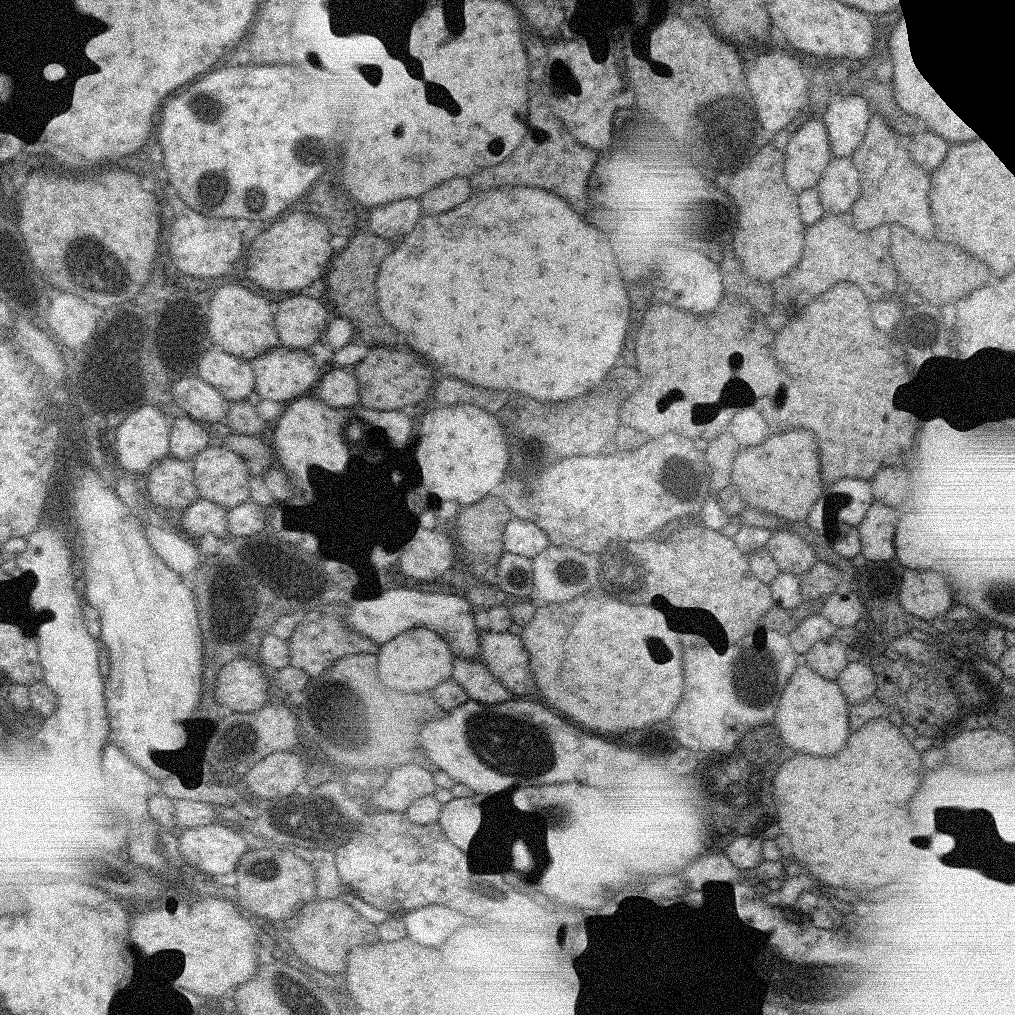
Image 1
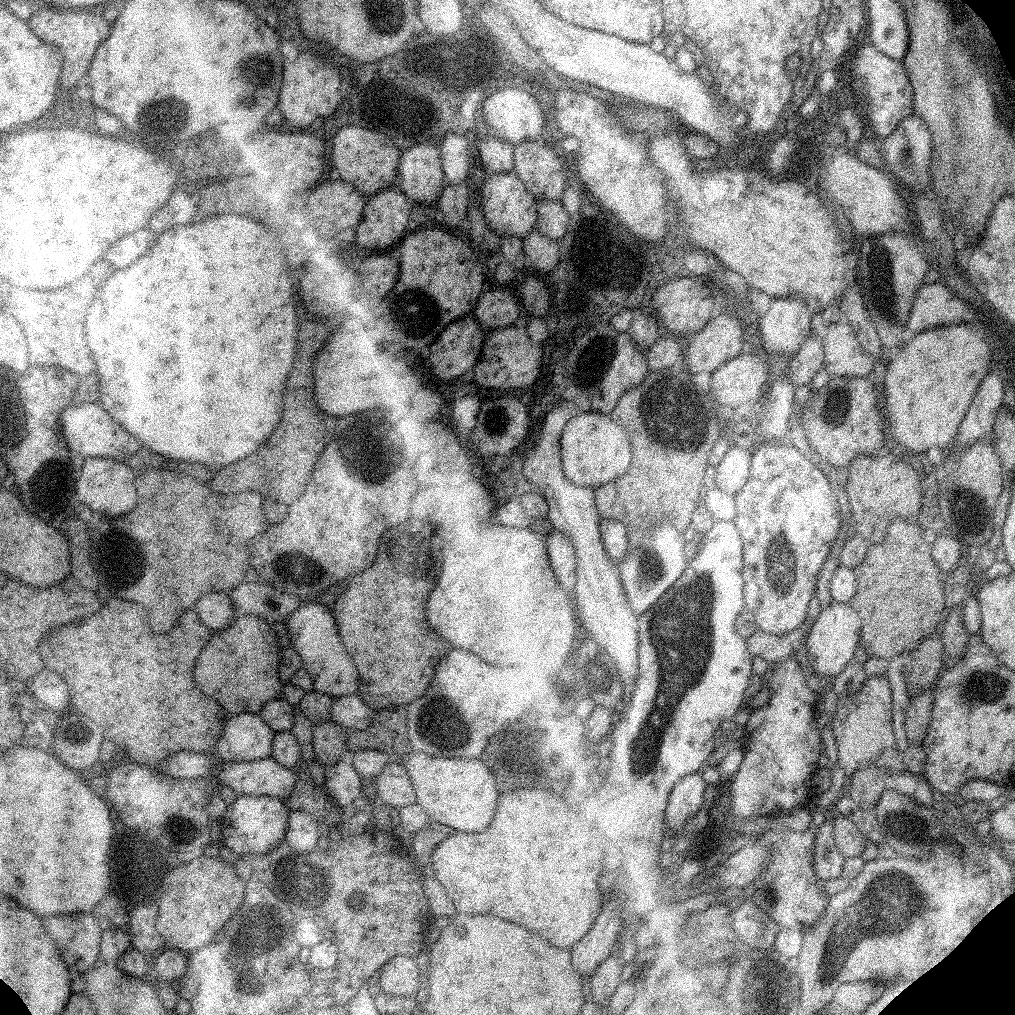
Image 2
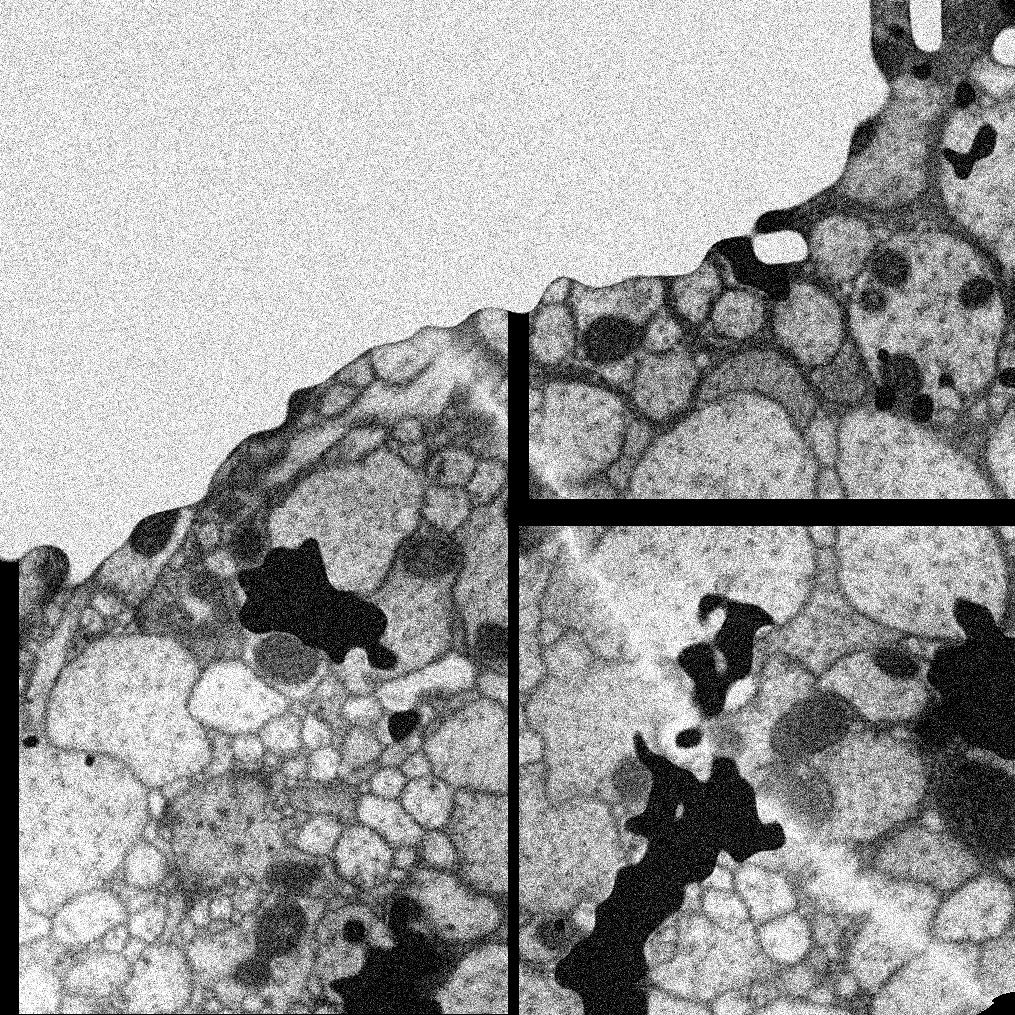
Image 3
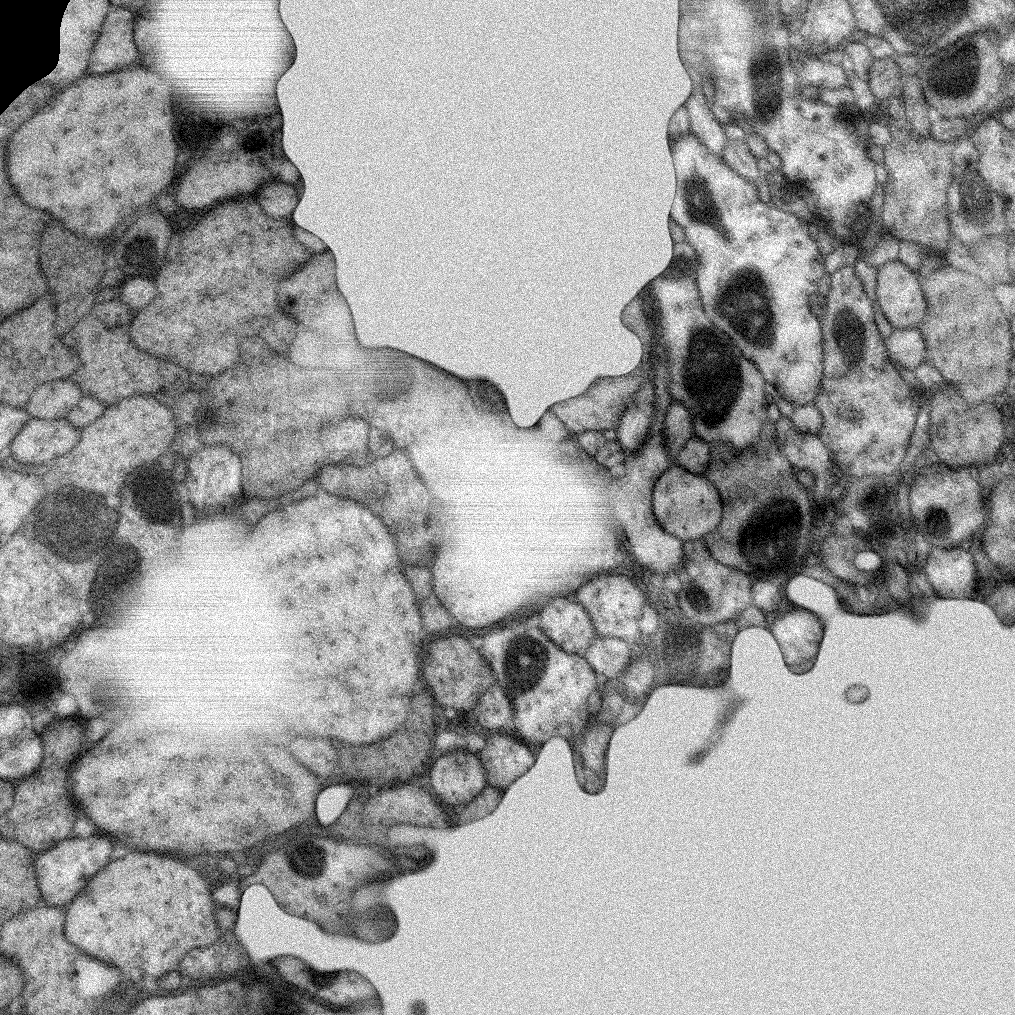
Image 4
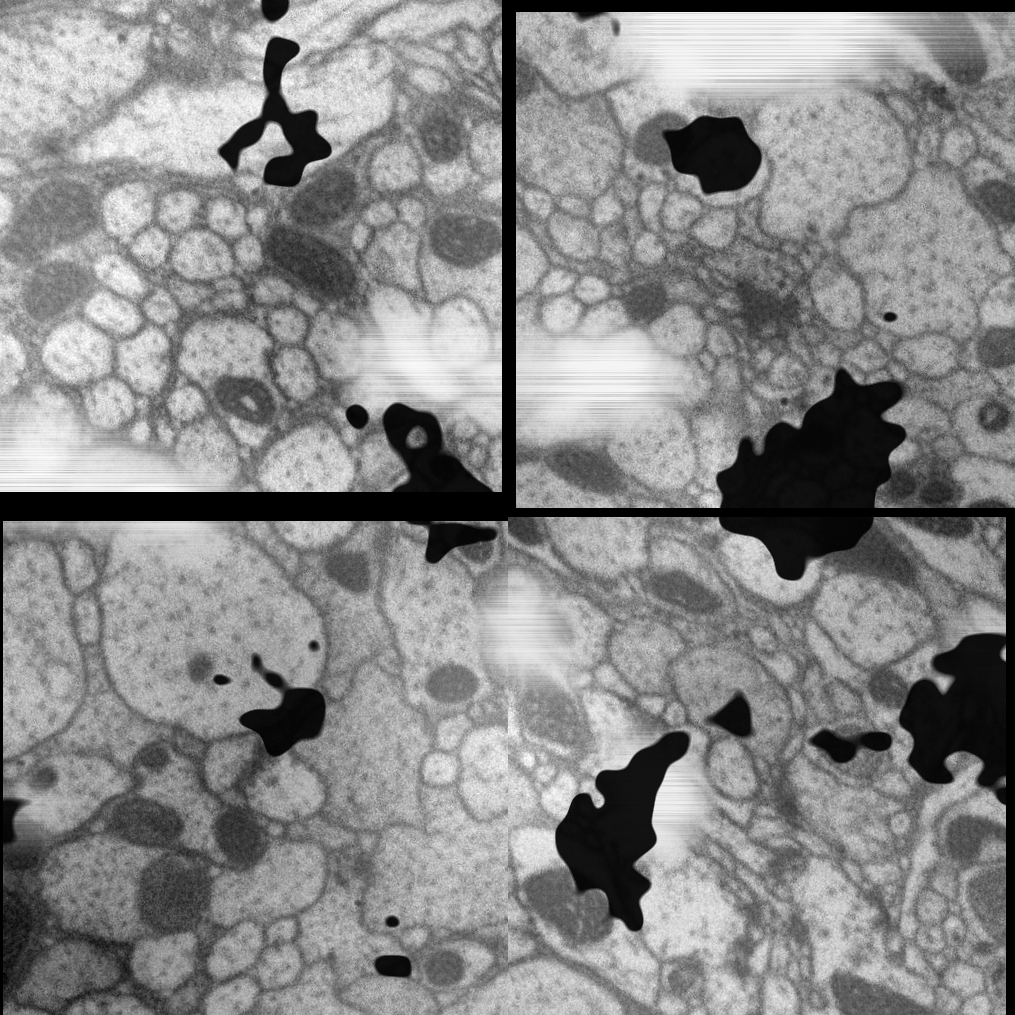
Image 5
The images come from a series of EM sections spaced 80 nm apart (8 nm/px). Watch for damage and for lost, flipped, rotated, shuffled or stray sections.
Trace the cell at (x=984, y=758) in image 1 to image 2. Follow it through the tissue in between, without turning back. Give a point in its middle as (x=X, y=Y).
(x=399, y=974)

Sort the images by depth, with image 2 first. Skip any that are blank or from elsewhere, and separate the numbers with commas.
2, 3, 4, 1, 5

